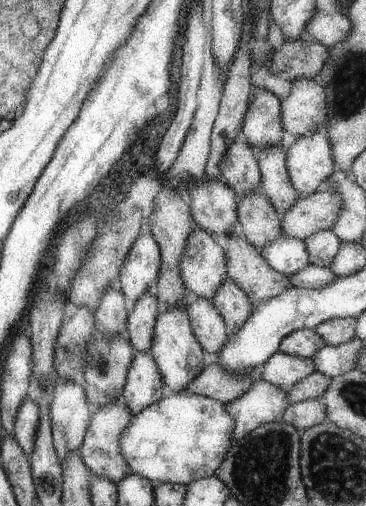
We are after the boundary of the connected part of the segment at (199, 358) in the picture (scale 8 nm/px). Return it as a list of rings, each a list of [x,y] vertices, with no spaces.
[[[192,291],[187,293],[186,307],[177,307],[159,313],[153,332],[153,343],[150,353],[158,361],[159,371],[163,373],[164,384],[174,393],[181,393],[203,372],[204,354],[202,345],[196,340],[193,328],[188,322],[188,302],[194,298]]]

